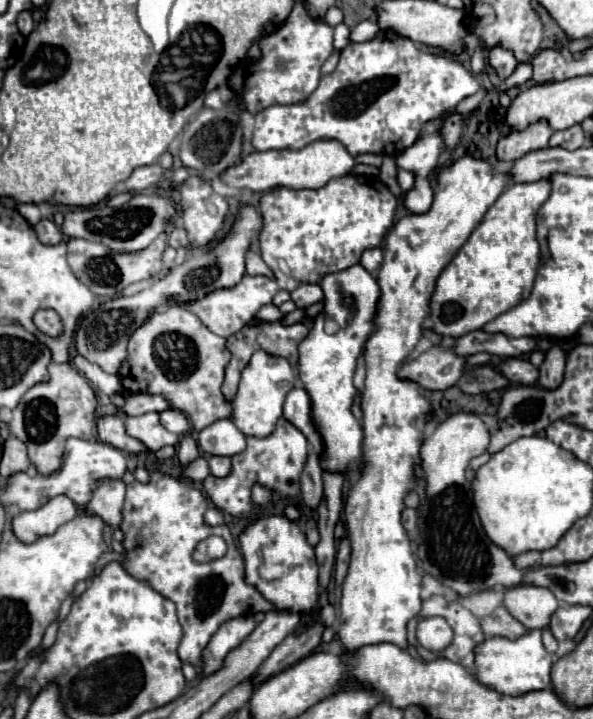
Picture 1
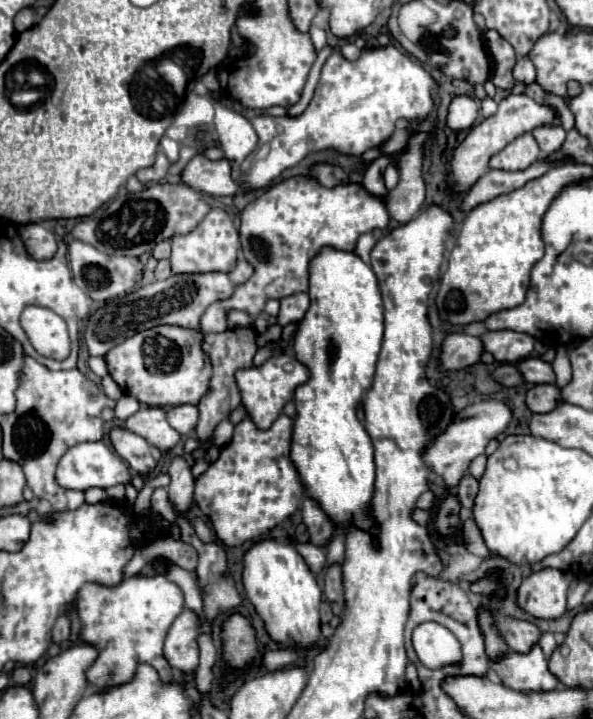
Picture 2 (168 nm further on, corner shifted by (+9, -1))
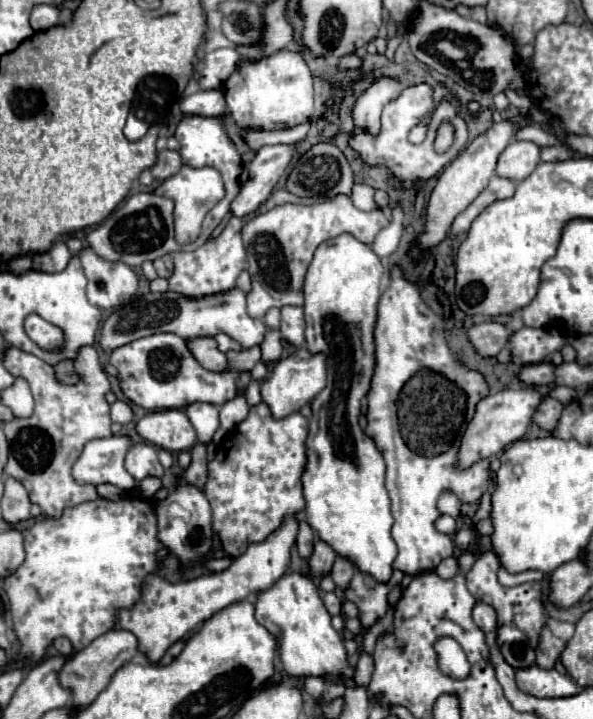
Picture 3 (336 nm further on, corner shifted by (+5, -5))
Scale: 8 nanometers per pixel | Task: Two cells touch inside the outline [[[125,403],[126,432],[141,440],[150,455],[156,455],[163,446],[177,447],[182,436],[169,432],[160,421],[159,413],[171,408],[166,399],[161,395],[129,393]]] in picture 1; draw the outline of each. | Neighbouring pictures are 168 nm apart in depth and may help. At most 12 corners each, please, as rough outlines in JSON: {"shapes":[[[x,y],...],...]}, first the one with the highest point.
{"shapes":[[[129,393],[127,417],[160,413],[170,404],[161,395]],[[156,412],[125,417],[128,435],[141,440],[150,455],[180,443]]]}

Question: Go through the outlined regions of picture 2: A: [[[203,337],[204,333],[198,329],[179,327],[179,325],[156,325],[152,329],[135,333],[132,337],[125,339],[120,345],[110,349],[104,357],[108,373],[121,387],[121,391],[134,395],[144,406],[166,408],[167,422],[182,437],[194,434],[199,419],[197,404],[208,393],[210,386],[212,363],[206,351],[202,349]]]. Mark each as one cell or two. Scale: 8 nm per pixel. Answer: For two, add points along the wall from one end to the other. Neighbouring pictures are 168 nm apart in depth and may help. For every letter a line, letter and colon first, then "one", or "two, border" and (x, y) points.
A: two, border (196, 406), (194, 404), (178, 404), (166, 408)

